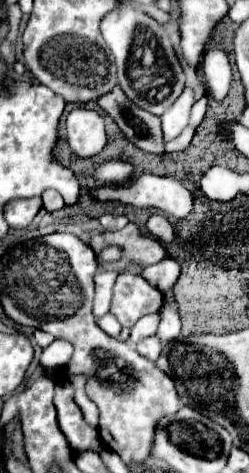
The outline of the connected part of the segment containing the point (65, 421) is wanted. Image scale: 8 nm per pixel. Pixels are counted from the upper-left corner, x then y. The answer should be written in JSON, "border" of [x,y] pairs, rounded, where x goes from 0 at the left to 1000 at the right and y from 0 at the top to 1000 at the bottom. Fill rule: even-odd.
{"border":[[[245,808],[221,816],[221,863],[229,863],[237,905],[261,918],[293,956],[341,956],[341,951],[406,956],[414,951],[414,934],[398,926],[390,905],[341,892],[317,858],[293,846],[285,812]]]}

